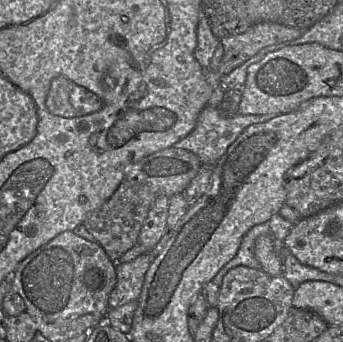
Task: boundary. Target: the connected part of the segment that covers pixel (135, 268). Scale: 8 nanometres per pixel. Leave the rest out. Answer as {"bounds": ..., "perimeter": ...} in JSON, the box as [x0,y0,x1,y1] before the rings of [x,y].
{"bounds":[109,253,153,309],"perimeter":[[[145,253],[130,262],[116,264],[117,282],[109,294],[109,309],[138,300],[146,272],[153,259],[151,253]]]}

